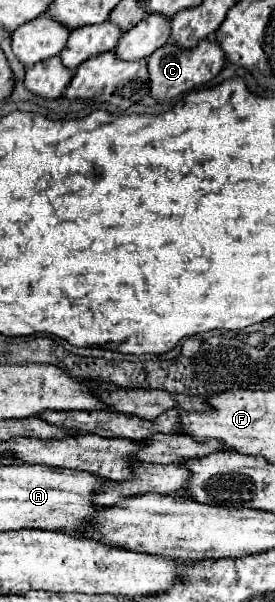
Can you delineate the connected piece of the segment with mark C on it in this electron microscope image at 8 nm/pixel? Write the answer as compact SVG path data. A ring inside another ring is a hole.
M201 40L195 48L179 48L175 44L163 44L157 48L149 58L149 78L151 78L151 96L159 102L169 102L193 88L203 86L205 82L213 80L225 64L225 54L217 42Z

